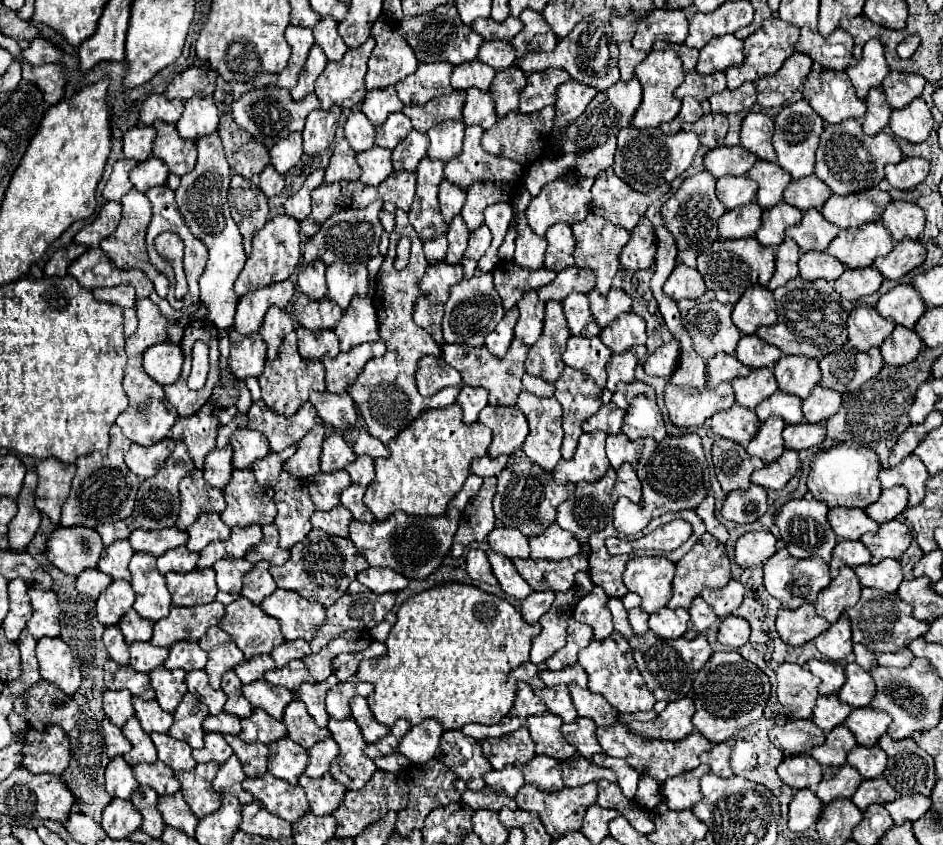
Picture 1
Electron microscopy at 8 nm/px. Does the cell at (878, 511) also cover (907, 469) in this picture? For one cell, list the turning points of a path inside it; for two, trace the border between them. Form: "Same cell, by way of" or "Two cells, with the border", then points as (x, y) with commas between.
Two cells, with the border (883, 489), (890, 489), (897, 485), (905, 486), (906, 490), (908, 490), (908, 506)

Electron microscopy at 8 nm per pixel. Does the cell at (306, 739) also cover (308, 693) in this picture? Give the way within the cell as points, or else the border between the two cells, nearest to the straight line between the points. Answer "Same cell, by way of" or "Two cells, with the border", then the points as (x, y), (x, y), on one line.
Two cells, with the border (296, 698), (300, 699), (303, 705), (306, 705), (308, 714), (310, 714), (318, 726), (326, 727)

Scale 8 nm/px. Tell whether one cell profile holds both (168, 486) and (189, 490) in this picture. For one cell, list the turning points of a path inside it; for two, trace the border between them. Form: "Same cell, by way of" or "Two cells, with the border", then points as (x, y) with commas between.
Two cells, with the border (175, 527), (181, 508), (179, 483), (182, 481), (182, 478), (188, 476), (195, 469)

